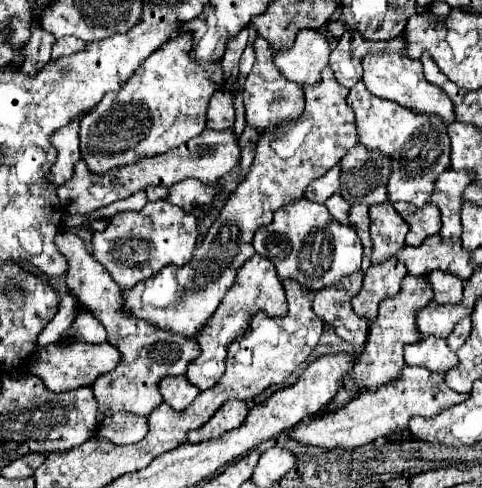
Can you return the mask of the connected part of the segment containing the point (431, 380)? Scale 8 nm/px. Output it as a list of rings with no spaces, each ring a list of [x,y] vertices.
[[[405,367],[401,371],[401,377],[393,381],[393,385],[383,385],[381,389],[375,391],[363,391],[347,407],[335,413],[327,413],[325,417],[313,417],[309,423],[303,421],[295,431],[287,433],[301,445],[313,445],[325,449],[335,449],[335,447],[353,449],[373,443],[377,437],[387,437],[389,433],[405,431],[413,415],[433,417],[459,401],[465,401],[465,393],[461,395],[451,391],[441,375],[429,373],[427,369],[421,367]]]

